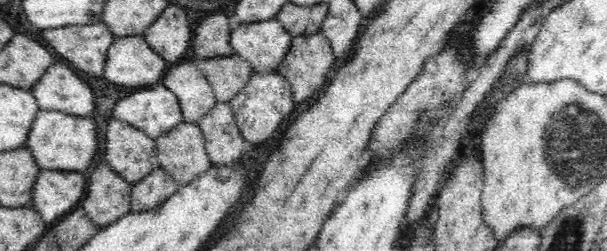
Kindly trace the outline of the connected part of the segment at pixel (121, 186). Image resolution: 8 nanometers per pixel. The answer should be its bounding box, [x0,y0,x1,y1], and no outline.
[81,163,131,228]

